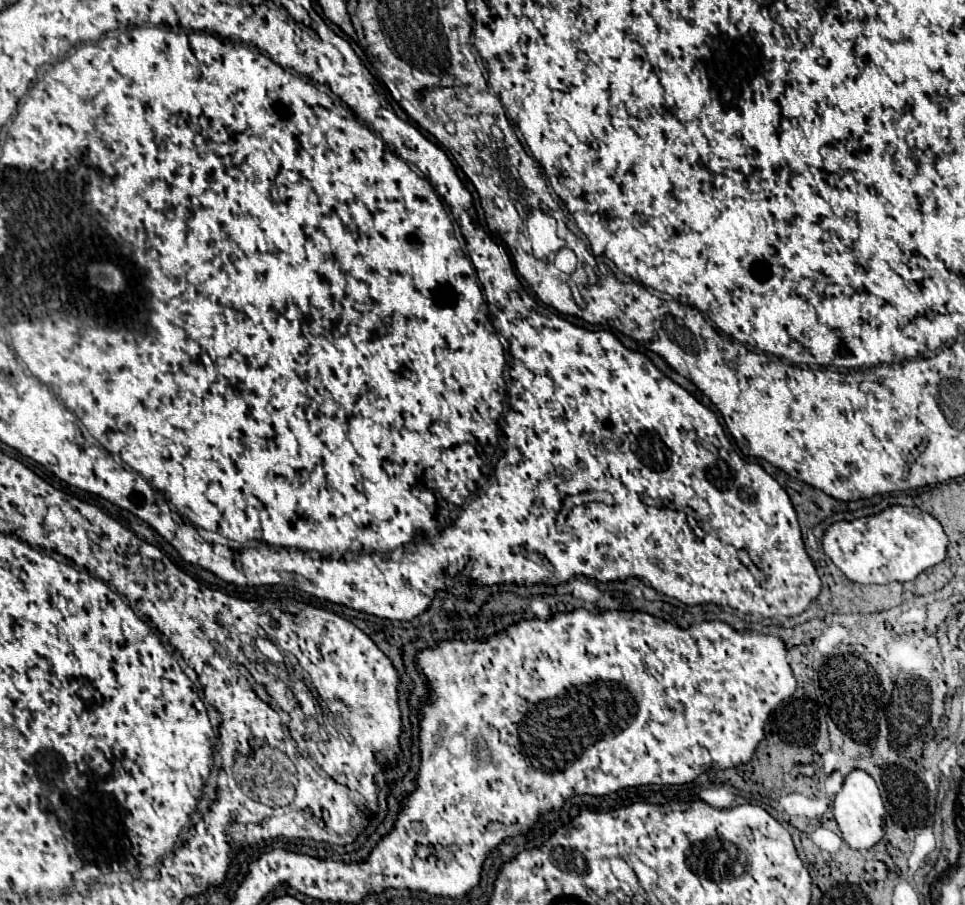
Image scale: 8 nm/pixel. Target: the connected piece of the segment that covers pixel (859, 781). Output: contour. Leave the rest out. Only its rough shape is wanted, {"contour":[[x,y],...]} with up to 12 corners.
{"contour":[[854,768],[834,800],[844,840],[872,848],[884,836],[874,778]]}

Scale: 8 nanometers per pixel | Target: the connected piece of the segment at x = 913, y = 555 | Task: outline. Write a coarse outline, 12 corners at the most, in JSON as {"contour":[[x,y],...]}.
{"contour":[[916,506],[834,522],[826,556],[854,582],[914,580],[946,558]]}

